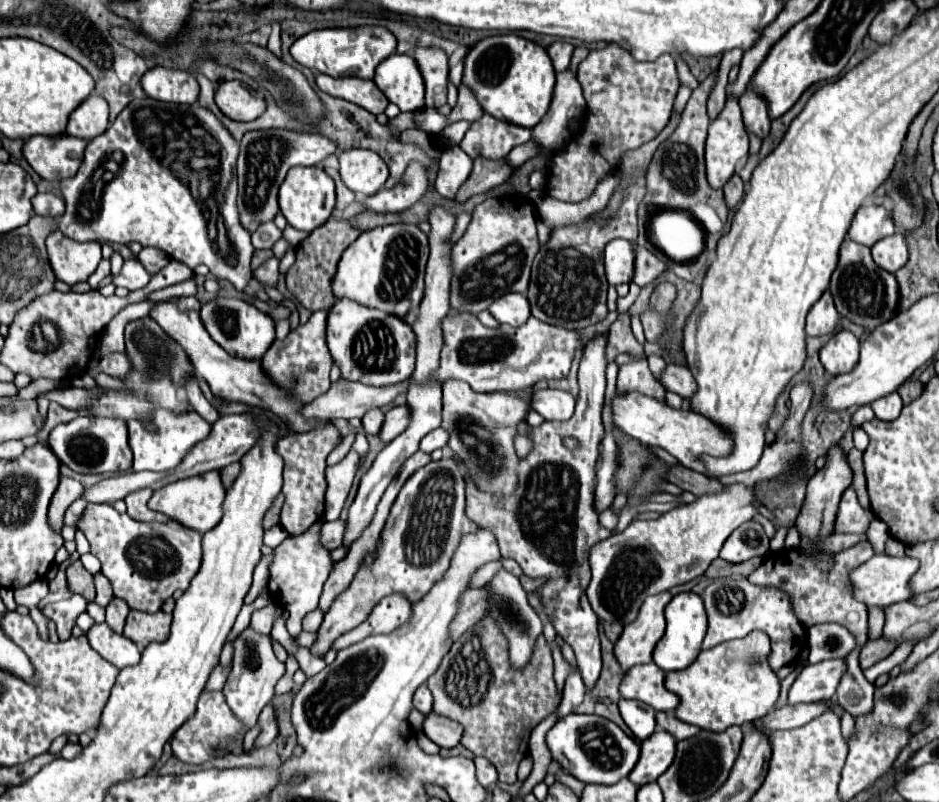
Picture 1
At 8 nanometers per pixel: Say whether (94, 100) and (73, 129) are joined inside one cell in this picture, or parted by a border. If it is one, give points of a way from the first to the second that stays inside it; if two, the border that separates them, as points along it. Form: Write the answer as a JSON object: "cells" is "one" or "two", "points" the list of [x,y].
{"cells":"one","points":[[80,133]]}

